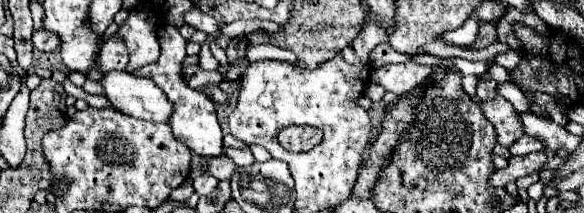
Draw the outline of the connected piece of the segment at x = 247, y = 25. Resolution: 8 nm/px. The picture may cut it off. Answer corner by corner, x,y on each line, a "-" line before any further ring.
250,19
238,20
230,24
224,24
221,27
221,33
230,38
237,37
242,34
248,34
257,29
265,29
270,33
280,31
281,26
277,23
268,20

